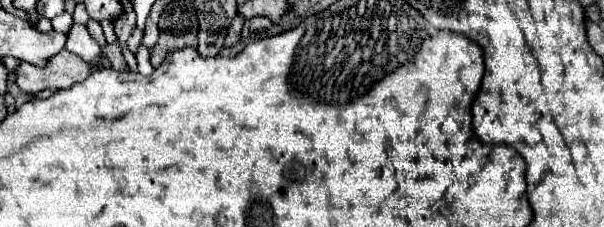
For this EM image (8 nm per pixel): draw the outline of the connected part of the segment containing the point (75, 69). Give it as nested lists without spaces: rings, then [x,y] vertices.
[[[62,50],[50,58],[46,68],[36,68],[32,64],[20,64],[16,72],[18,86],[28,92],[36,94],[44,88],[70,88],[76,82],[82,82],[90,76],[92,64],[84,62],[80,56]]]

